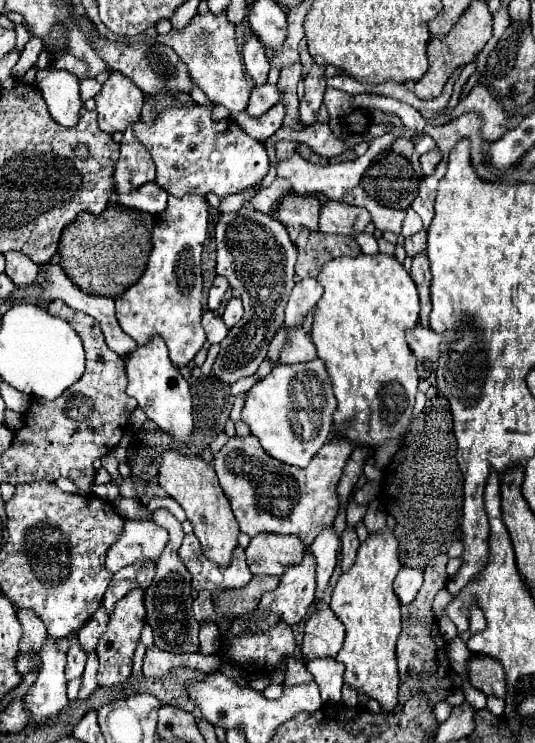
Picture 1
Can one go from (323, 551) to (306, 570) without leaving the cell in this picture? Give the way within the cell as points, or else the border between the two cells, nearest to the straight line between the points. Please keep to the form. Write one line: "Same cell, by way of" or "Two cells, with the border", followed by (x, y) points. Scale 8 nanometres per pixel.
Two cells, with the border (308, 548), (309, 553), (313, 555), (313, 559), (316, 559), (317, 564), (317, 588), (315, 595), (315, 599), (317, 601)

